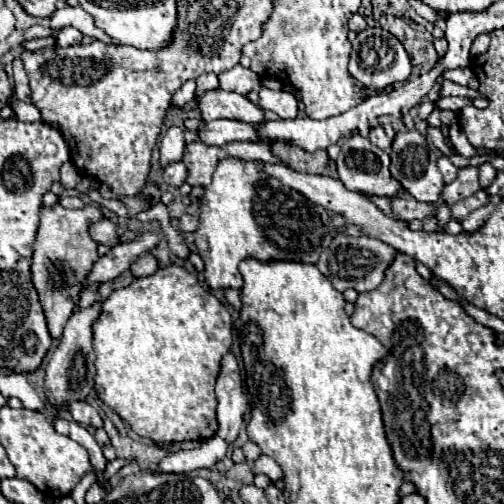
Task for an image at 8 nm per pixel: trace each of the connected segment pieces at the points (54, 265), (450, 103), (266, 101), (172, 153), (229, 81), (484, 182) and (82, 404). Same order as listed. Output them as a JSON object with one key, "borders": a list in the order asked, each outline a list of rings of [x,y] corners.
{"borders":[[[[56,203],[52,207],[40,209],[40,227],[32,255],[32,281],[40,295],[48,329],[54,339],[62,335],[64,325],[74,313],[76,303],[80,299],[82,293],[80,285],[98,259],[96,253],[98,245],[88,235],[90,221],[98,221],[98,219],[102,219],[102,211],[96,207],[84,207],[74,211],[74,209],[64,209]]],[[[446,97],[446,99],[438,99],[436,105],[438,105],[440,109],[450,109],[450,111],[458,113],[458,111],[464,109],[466,105],[472,105],[472,101],[470,101],[470,99],[460,99],[460,97]]],[[[262,85],[258,105],[262,109],[274,111],[280,119],[296,119],[298,117],[298,101],[288,91],[274,91],[274,89],[268,89],[266,85]]],[[[170,127],[160,141],[160,163],[166,167],[168,163],[180,161],[184,155],[184,127]]],[[[236,65],[230,71],[220,73],[218,79],[220,79],[220,87],[224,91],[234,91],[240,95],[248,95],[250,91],[260,89],[260,77],[242,65]]],[[[482,163],[482,165],[478,165],[478,175],[480,175],[480,185],[482,185],[482,189],[488,189],[488,187],[492,185],[492,181],[496,179],[498,171],[496,171],[490,163]]],[[[70,401],[66,405],[66,409],[70,411],[72,419],[78,421],[80,425],[92,425],[92,427],[102,427],[102,419],[98,415],[98,411],[88,405],[86,401]]]]}

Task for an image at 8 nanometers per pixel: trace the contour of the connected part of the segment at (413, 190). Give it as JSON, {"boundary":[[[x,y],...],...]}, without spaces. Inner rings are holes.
{"boundary":[[[412,129],[412,131],[402,131],[396,135],[394,143],[392,143],[392,151],[390,151],[390,171],[392,177],[416,199],[416,201],[424,201],[424,203],[436,203],[442,189],[444,189],[444,179],[442,173],[438,171],[438,161],[440,151],[434,147],[434,143],[422,135],[420,131]]]}

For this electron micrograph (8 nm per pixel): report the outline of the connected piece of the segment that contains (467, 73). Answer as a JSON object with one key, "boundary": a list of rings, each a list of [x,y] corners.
{"boundary":[[[466,67],[466,69],[456,69],[456,71],[446,71],[442,77],[448,79],[448,81],[452,81],[452,83],[458,83],[458,85],[468,85],[468,81],[474,75],[472,75],[472,69]]]}

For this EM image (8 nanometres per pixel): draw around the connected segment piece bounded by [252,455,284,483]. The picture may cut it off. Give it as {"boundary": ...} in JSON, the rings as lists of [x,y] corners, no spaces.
{"boundary":[[[260,455],[260,457],[256,459],[252,471],[254,471],[254,473],[266,473],[274,483],[284,479],[284,471],[282,471],[282,467],[280,467],[272,457],[266,457],[266,455]]]}

